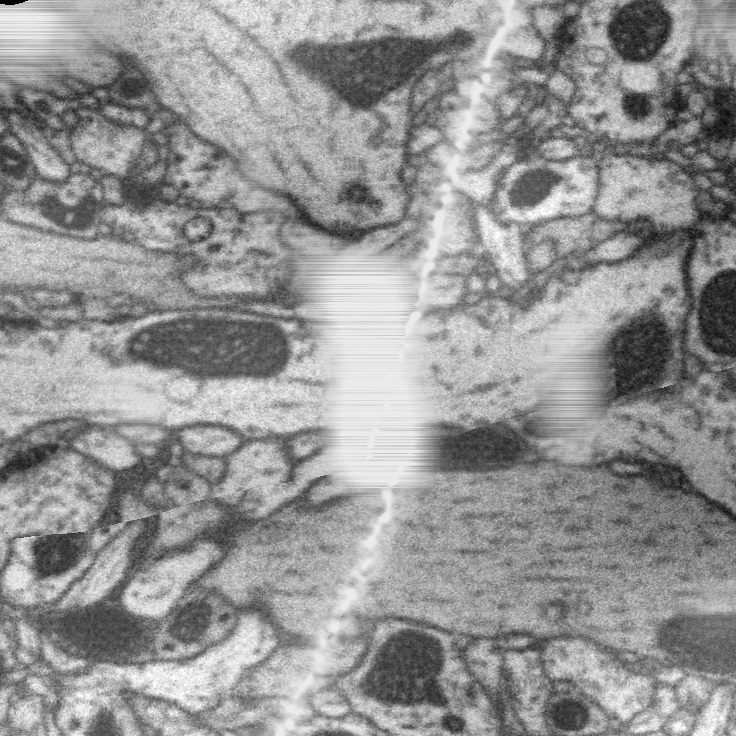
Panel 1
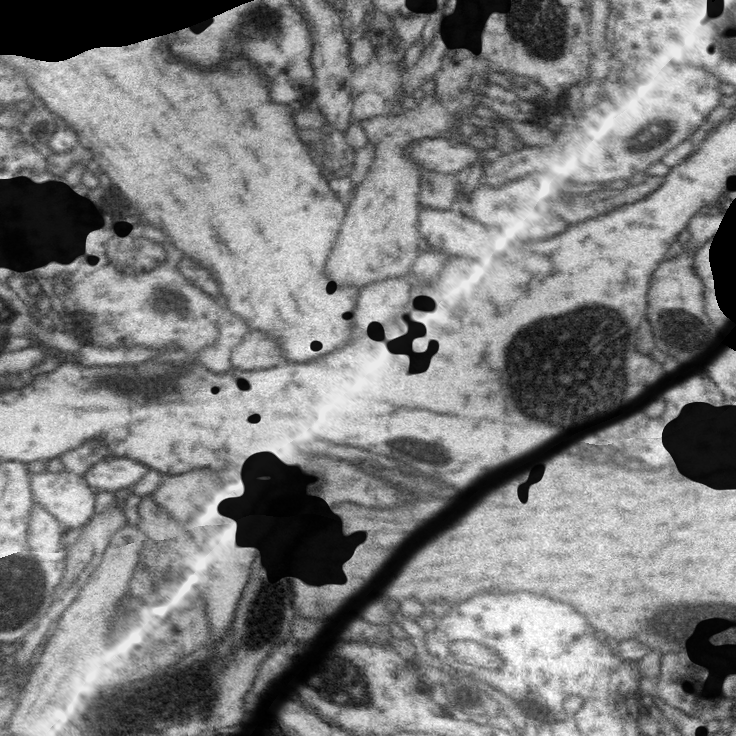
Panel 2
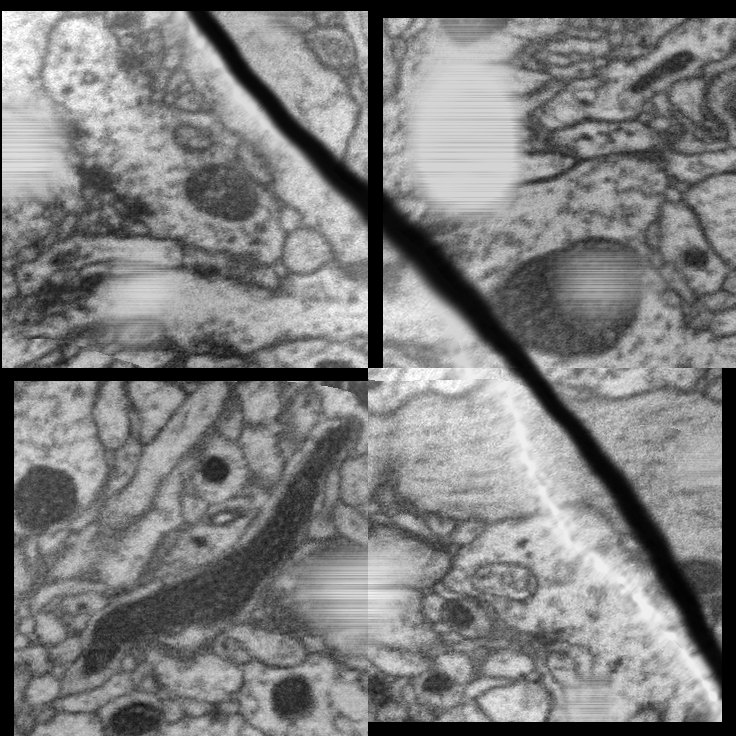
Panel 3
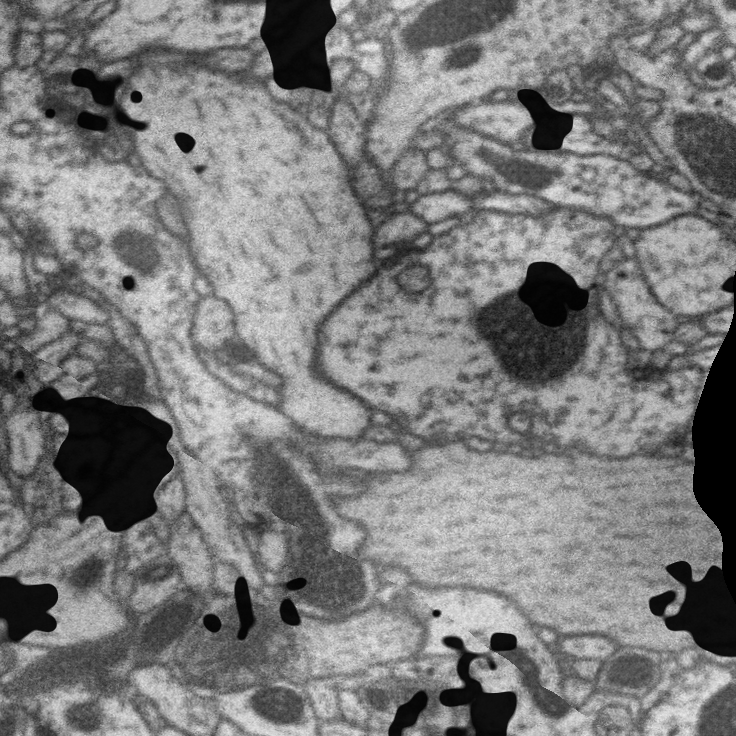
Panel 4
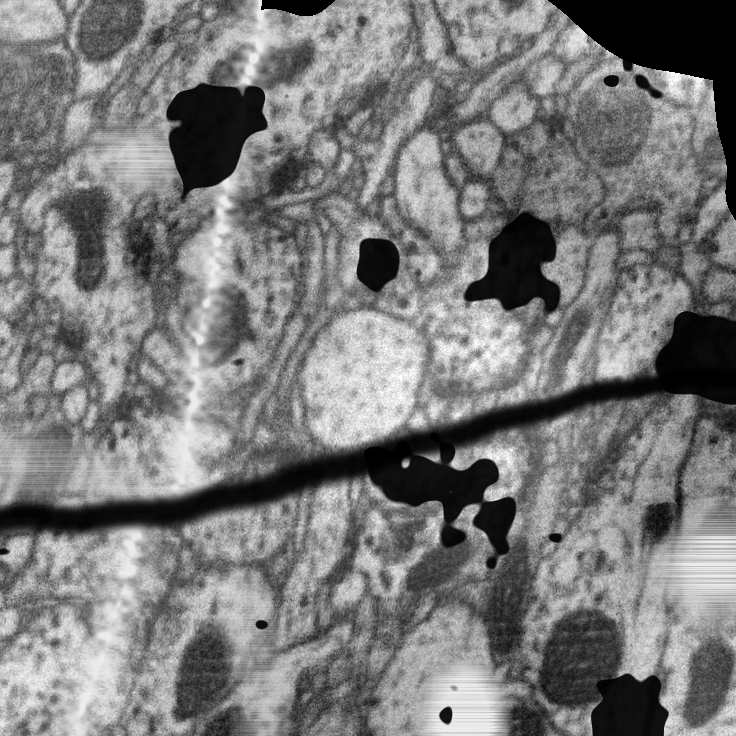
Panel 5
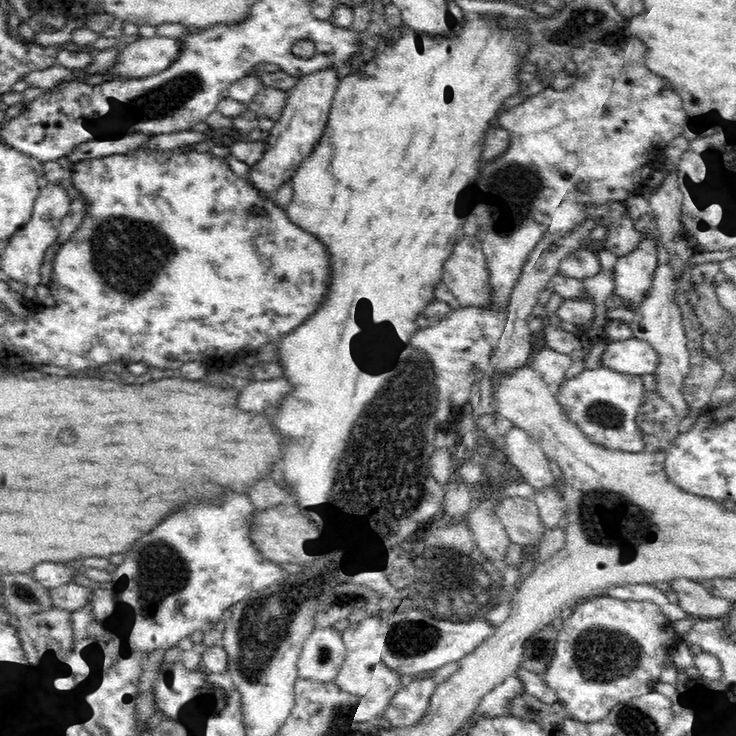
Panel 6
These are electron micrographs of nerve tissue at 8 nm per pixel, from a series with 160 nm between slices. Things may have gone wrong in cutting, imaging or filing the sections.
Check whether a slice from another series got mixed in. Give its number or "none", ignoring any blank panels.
5

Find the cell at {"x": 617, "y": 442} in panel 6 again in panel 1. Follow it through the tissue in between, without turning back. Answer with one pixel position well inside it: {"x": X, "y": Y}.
{"x": 116, "y": 454}

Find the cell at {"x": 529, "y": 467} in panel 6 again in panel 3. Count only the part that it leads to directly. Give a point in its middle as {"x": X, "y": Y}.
{"x": 262, "y": 397}

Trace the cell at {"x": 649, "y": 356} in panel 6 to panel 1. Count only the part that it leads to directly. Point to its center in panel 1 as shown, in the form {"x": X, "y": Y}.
{"x": 206, "y": 441}

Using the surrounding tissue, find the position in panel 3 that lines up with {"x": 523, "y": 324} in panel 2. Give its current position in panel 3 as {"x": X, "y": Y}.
{"x": 512, "y": 263}

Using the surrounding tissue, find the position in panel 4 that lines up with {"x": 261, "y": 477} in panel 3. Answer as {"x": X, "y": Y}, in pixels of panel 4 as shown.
{"x": 173, "y": 540}

